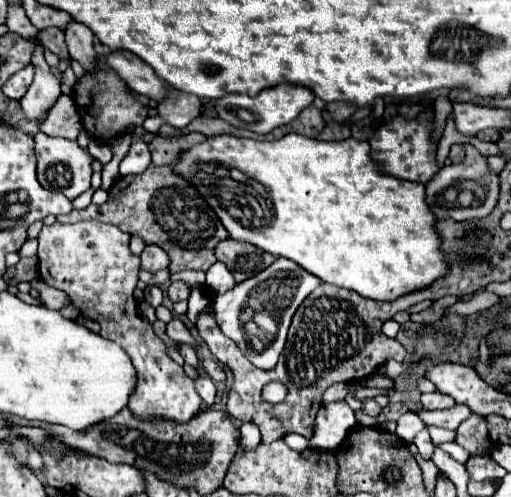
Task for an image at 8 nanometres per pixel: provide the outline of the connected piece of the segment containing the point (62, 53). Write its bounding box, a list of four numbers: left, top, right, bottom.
[39,28,71,64]

